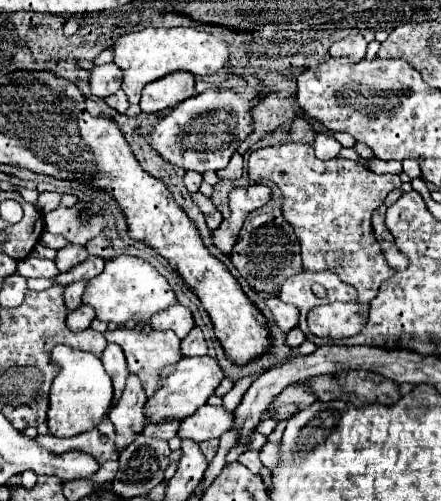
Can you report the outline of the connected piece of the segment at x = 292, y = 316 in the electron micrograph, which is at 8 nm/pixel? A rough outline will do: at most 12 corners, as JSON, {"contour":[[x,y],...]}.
{"contour":[[268,297],[276,325],[290,331],[298,325],[300,311],[282,303],[278,297]]}

